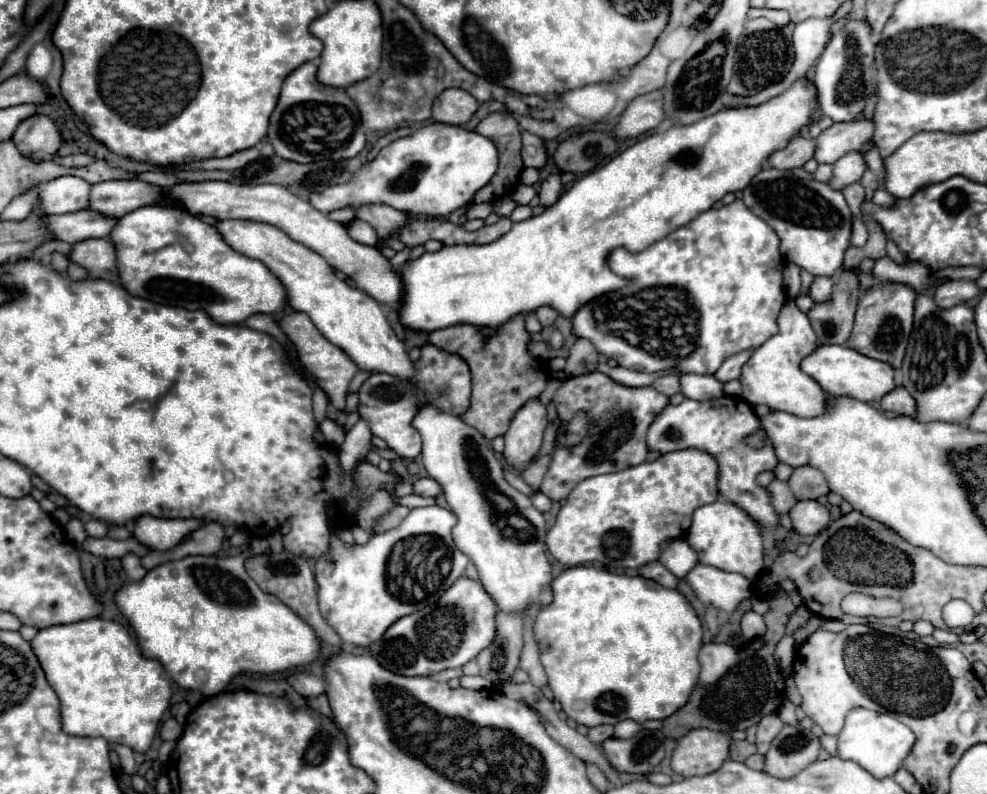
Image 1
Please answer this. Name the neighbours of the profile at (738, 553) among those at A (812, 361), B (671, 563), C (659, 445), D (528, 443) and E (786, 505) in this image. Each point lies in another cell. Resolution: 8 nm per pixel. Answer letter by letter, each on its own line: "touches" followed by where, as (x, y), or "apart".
A: apart
B: touches (692, 548)
C: touches (743, 510)
D: apart
E: apart

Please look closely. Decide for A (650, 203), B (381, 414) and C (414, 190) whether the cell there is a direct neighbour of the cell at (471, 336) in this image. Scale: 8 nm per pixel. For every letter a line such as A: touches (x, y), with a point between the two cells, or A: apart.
A: touches (456, 324)
B: touches (468, 366)
C: apart

